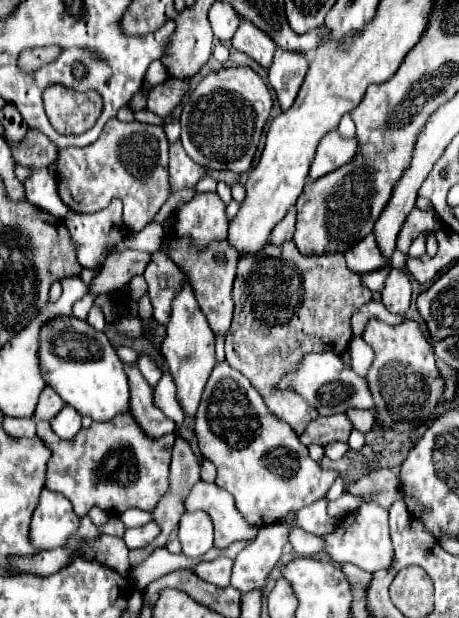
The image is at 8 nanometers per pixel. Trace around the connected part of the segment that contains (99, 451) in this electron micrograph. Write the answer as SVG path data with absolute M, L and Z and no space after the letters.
M125 411L105 423L93 421L89 429L81 429L73 439L57 437L49 423L39 421L37 435L43 437L53 451L47 463L45 487L63 493L79 517L85 517L95 505L105 509L109 515L121 515L129 507L153 513L159 499L169 491L173 435L163 435L159 439L149 437L131 411Z

